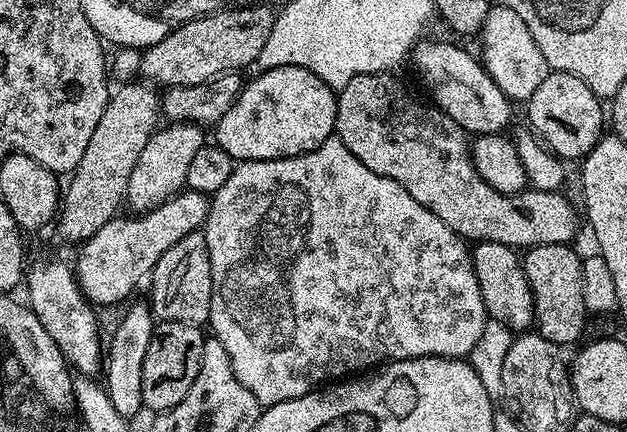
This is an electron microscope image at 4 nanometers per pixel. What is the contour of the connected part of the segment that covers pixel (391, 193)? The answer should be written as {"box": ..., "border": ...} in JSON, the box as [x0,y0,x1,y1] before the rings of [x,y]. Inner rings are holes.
{"box":[202,137,490,408],"border":[[[335,137],[328,139],[318,149],[285,159],[270,161],[240,161],[233,166],[226,185],[211,196],[208,217],[203,223],[202,234],[210,249],[210,273],[212,274],[212,300],[208,323],[211,334],[222,341],[222,349],[230,353],[230,365],[234,365],[234,377],[254,393],[261,408],[302,397],[321,385],[379,368],[397,359],[416,359],[420,355],[433,355],[443,359],[464,359],[478,345],[478,339],[490,322],[482,305],[482,293],[478,289],[478,277],[474,277],[470,247],[430,209],[418,205],[398,181],[366,169],[346,145]]]}

